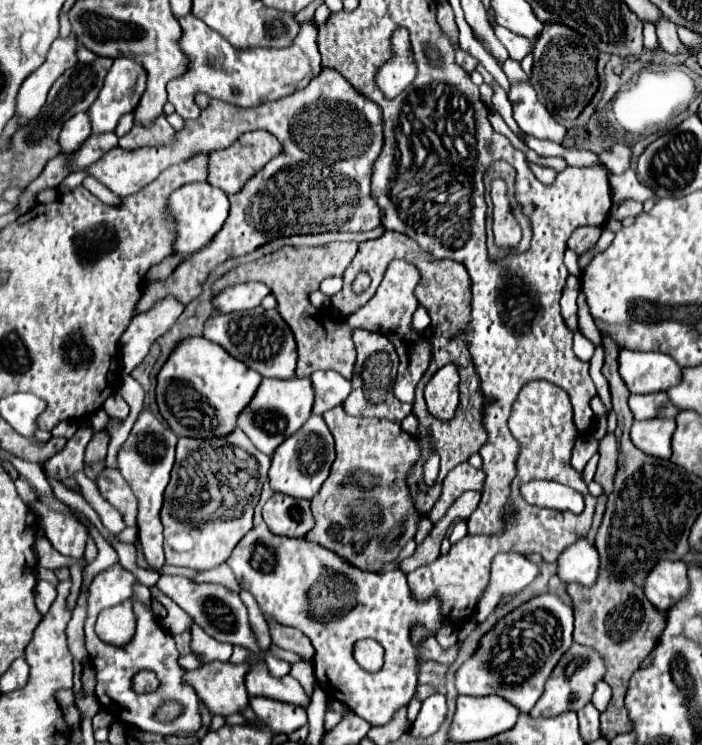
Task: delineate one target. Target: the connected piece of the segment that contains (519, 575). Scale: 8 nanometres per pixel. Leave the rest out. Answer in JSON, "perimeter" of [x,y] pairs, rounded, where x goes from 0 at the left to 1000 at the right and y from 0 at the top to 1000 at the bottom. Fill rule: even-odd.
{"perimeter":[[[709,742],[701,753],[701,761],[698,761],[698,780],[695,780],[695,788],[689,791],[689,799],[684,801],[684,812],[678,812],[678,820],[675,820],[675,831],[678,834],[689,834],[698,820],[726,796],[735,796],[741,793],[744,788],[749,788],[761,774],[766,772],[766,761],[761,756],[755,756],[752,750],[746,750],[741,742]]]}

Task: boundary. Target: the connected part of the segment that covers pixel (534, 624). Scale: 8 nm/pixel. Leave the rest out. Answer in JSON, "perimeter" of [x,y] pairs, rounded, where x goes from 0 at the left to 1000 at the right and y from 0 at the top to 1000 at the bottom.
{"perimeter":[[[764,799],[707,834],[681,860],[681,871],[650,901],[647,919],[655,933],[689,936],[712,933],[732,949],[752,957],[775,928],[775,914],[795,890],[795,885],[815,866],[818,826],[789,799]]]}

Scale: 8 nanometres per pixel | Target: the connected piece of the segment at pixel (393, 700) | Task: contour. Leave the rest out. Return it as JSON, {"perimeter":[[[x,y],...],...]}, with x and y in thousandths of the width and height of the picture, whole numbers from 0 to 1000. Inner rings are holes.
{"perimeter":[[[376,702],[356,710],[342,723],[322,756],[336,772],[342,791],[353,791],[362,799],[370,820],[379,828],[390,826],[396,836],[427,844],[444,860],[450,871],[447,906],[453,919],[473,938],[493,944],[507,960],[530,973],[553,970],[567,949],[584,944],[595,919],[595,898],[604,887],[621,887],[640,894],[652,877],[652,866],[632,874],[618,858],[621,847],[638,839],[638,831],[632,831],[632,823],[627,823],[627,804],[621,804],[621,799],[607,807],[593,804],[581,788],[578,772],[570,764],[547,769],[513,766],[453,729],[393,721]],[[464,769],[487,769],[501,777],[507,788],[504,799],[493,801],[487,815],[479,815],[479,820],[464,820],[456,812],[439,812],[439,796],[450,785],[453,774]],[[595,839],[604,839],[613,852],[598,866],[590,866],[584,850]],[[524,855],[536,858],[550,874],[547,895],[538,903],[521,903],[501,885],[501,866],[510,858]]]}

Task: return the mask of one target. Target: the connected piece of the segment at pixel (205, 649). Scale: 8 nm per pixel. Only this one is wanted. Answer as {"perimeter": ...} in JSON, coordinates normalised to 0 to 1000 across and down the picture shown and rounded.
{"perimeter":[[[282,839],[274,842],[274,871],[276,877],[285,877],[291,887],[328,887],[330,879],[330,866],[325,863],[311,863],[299,852],[293,852]]]}

